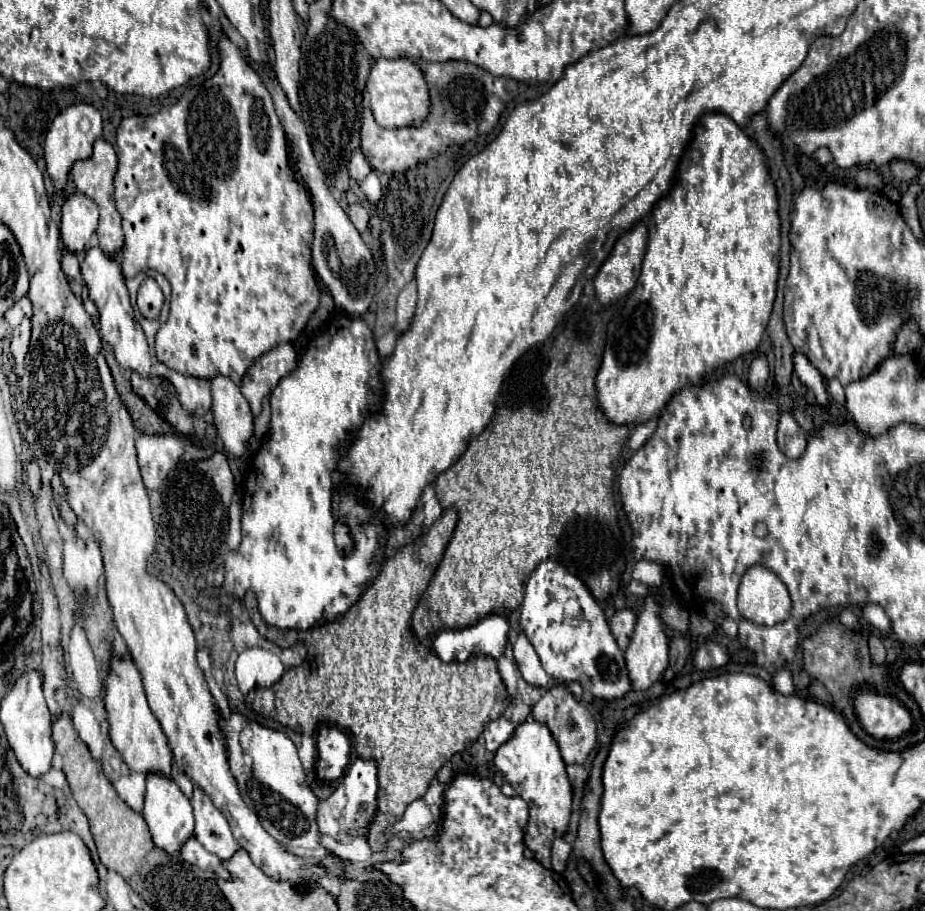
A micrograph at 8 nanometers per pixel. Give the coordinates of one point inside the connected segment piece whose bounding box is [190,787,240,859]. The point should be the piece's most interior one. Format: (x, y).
(212, 830)

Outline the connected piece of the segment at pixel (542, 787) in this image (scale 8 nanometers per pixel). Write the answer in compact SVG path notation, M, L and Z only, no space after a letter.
M534 719L520 723L512 739L508 739L496 751L494 765L504 773L506 781L514 787L516 795L520 795L530 805L530 823L524 835L524 843L534 853L534 857L546 869L550 869L552 841L568 831L570 813L572 813L572 787L566 775L566 765L560 757L552 733L548 731L546 725Z

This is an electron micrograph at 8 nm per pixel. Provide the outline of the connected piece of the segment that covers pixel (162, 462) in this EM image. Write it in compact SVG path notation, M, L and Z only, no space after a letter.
M140 435L136 439L136 453L144 487L154 491L180 461L184 449L176 435Z

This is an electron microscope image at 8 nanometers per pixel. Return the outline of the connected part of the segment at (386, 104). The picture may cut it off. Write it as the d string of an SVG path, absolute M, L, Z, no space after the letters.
M378 59L372 63L372 71L366 83L370 93L370 109L374 119L382 127L412 127L420 125L430 111L430 93L420 67L408 59Z

